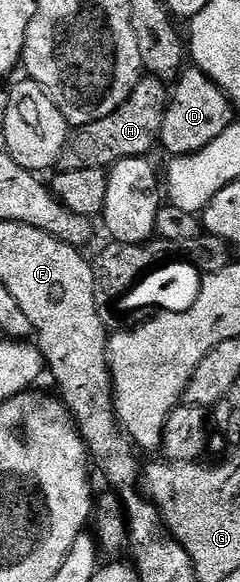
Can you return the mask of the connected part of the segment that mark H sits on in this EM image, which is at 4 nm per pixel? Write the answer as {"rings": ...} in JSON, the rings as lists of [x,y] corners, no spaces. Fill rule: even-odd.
{"rings":[[[143,77],[126,103],[116,108],[112,116],[104,116],[104,120],[79,126],[71,133],[62,153],[61,169],[109,168],[125,158],[147,157],[151,153],[149,150],[159,145],[167,101],[167,83],[161,78]]]}

